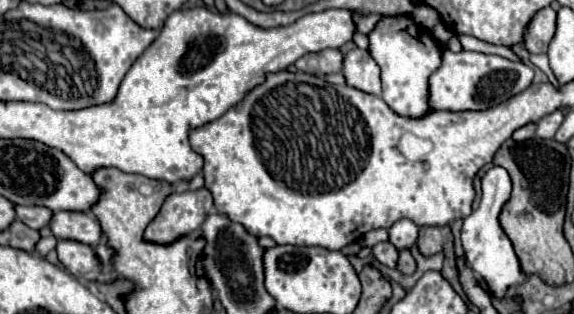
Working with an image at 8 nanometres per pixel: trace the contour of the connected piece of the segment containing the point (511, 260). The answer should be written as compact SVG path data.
M493 167L489 169L483 179L481 179L481 203L479 209L473 211L465 221L463 221L463 229L461 229L461 241L463 241L463 249L465 249L465 257L467 263L471 265L471 269L487 283L489 293L493 297L505 297L505 293L515 287L521 285L525 281L525 273L521 271L521 263L519 257L513 251L513 245L509 241L509 237L503 233L501 225L499 225L499 213L503 209L503 205L509 199L511 193L511 181L509 181L509 173L505 173L503 167Z

